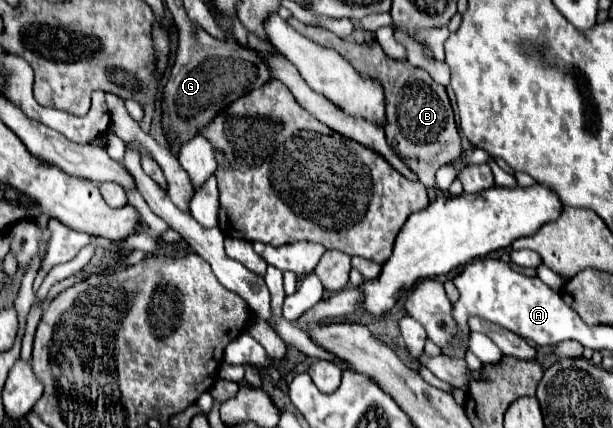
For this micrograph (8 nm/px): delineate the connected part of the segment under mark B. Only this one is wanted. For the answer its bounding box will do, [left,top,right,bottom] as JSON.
[286,16,464,188]

